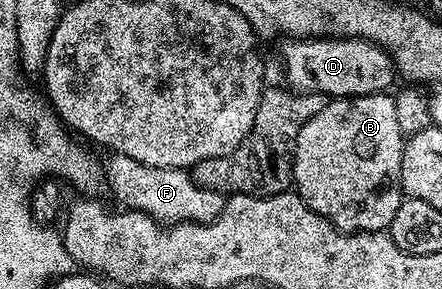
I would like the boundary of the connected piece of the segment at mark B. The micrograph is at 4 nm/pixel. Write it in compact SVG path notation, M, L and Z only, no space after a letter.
M374 92L368 96L340 96L327 104L299 128L291 153L294 191L309 210L323 216L341 232L386 231L405 199L398 183L405 134L397 124L394 95Z

